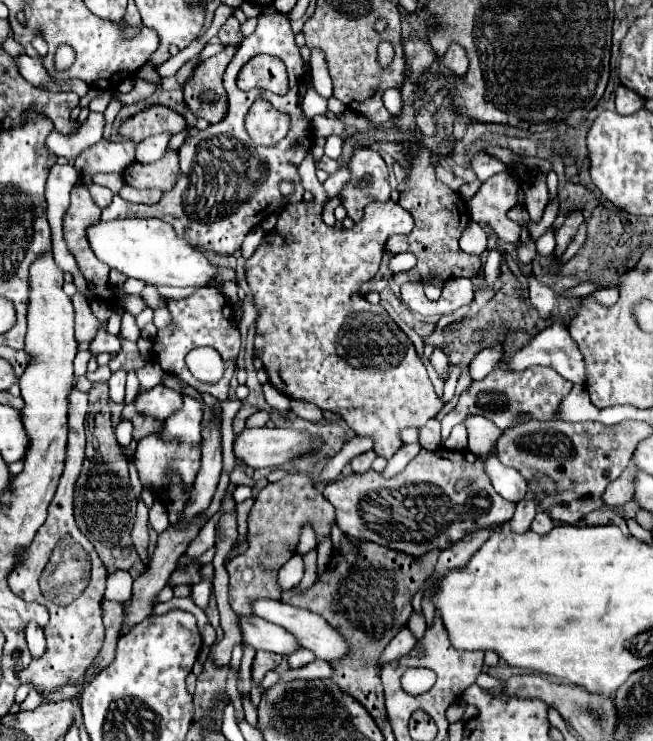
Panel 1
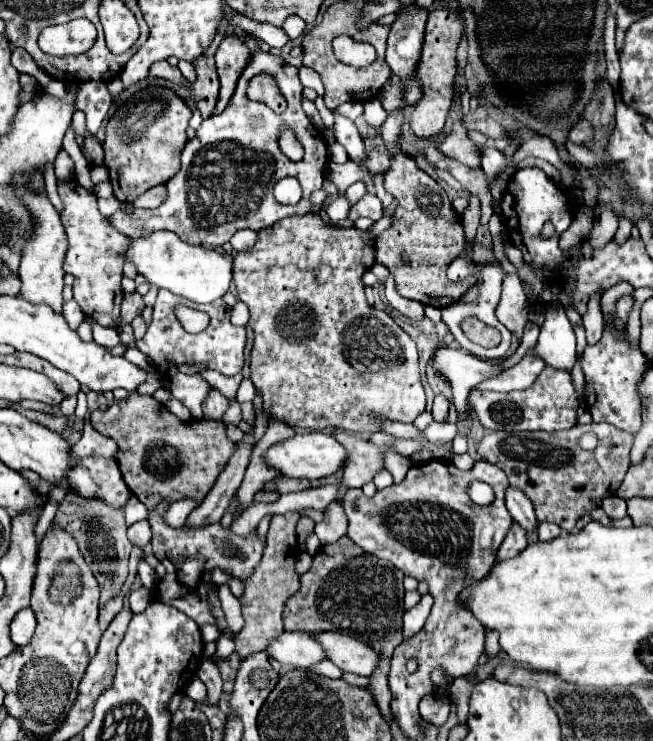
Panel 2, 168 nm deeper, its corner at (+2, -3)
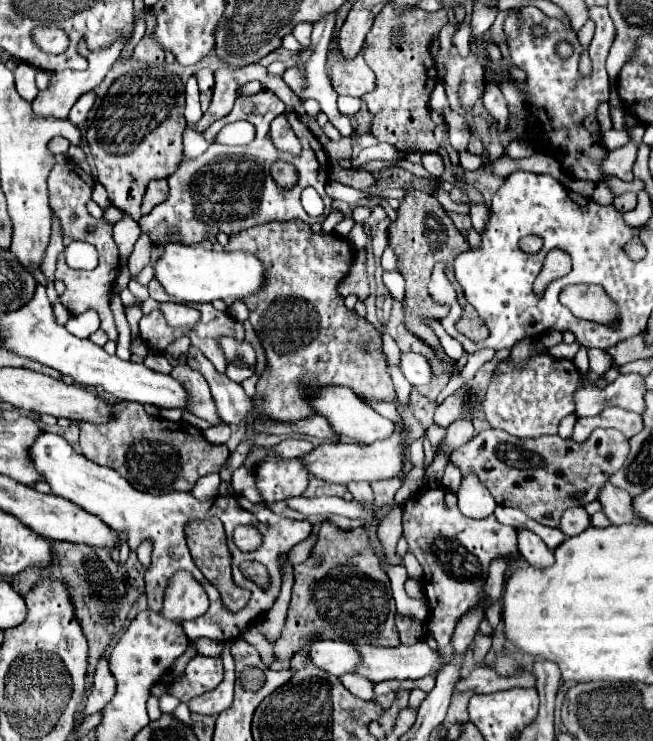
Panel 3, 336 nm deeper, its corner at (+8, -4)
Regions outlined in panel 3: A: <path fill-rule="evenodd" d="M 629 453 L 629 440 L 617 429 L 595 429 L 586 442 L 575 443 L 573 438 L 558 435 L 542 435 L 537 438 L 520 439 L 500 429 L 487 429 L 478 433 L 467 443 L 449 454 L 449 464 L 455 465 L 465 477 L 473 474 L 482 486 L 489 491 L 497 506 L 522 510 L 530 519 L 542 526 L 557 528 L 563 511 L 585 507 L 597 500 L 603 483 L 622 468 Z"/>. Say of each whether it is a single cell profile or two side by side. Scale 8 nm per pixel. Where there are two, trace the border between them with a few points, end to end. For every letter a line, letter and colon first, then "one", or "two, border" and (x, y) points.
A: one

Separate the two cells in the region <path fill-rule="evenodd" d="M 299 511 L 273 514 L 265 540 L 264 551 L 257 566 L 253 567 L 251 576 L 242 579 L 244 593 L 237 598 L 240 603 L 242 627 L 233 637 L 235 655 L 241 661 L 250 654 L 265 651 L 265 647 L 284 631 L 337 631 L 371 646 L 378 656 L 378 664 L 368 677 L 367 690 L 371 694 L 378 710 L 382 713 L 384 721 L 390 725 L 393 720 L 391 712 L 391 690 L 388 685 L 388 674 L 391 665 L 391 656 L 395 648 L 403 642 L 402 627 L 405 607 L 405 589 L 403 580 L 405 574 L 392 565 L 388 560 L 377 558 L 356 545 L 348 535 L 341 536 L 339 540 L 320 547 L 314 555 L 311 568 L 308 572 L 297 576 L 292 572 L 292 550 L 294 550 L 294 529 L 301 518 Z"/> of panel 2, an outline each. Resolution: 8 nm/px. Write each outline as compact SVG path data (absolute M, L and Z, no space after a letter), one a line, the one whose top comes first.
M299 511L273 514L265 540L264 551L251 576L242 579L244 593L237 598L240 603L242 627L233 637L235 655L241 661L250 654L265 651L265 647L284 632L283 608L286 599L300 588L299 576L292 572L292 550L294 550L294 529L301 518Z
M348 535L341 536L336 542L320 547L312 559L311 568L299 577L299 590L286 599L283 608L284 631L333 630L353 636L377 652L378 664L368 677L367 690L388 725L393 714L387 677L392 653L403 642L404 576L392 562L368 554Z

